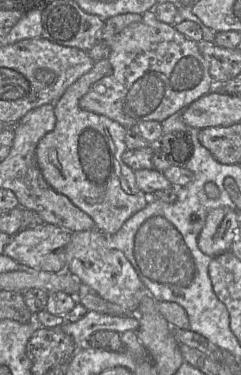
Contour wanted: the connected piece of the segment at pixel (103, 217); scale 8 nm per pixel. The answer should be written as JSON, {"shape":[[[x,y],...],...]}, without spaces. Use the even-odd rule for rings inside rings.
{"shape":[[[99,60],[90,71],[71,84],[54,103],[54,129],[36,147],[37,164],[45,181],[89,215],[95,223],[95,229],[107,236],[115,234],[150,199],[137,187],[134,171],[122,160],[127,150],[124,142],[126,129],[105,116],[79,107],[80,98],[91,86],[111,73],[109,60]]]}

